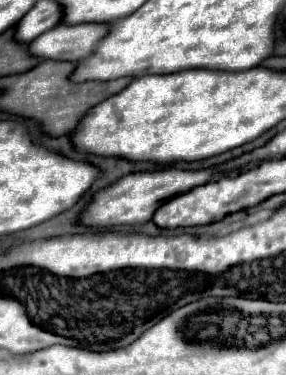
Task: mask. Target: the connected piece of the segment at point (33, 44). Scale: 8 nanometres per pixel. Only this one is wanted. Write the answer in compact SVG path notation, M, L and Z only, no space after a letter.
M58 25L44 35L38 35L28 45L28 53L40 59L58 61L82 61L94 49L94 45L106 35L108 25Z

